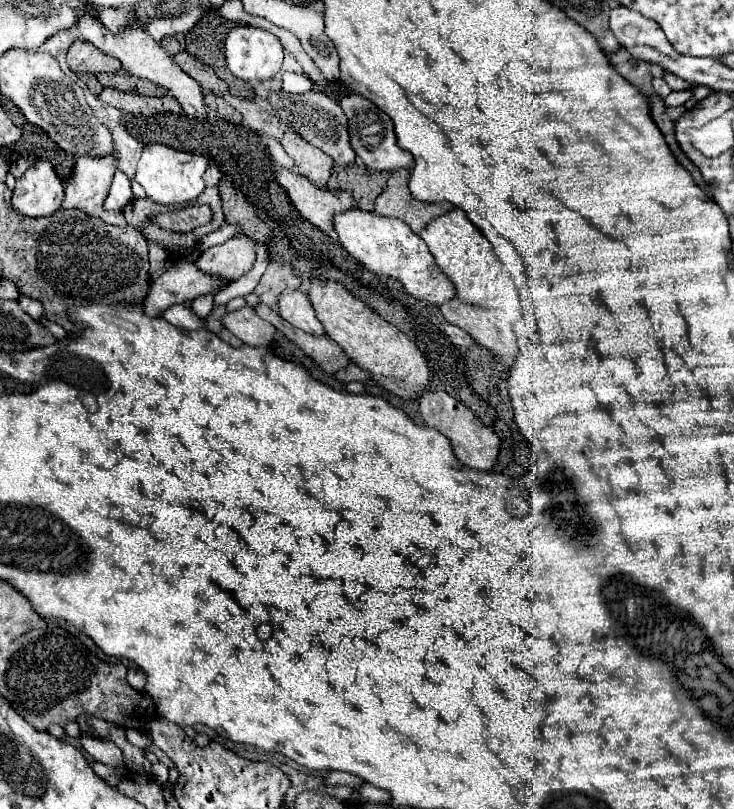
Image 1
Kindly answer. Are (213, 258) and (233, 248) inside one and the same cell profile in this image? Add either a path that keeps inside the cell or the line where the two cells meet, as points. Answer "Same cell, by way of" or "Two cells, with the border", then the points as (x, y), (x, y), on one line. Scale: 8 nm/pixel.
Same cell, by way of (223, 252)

